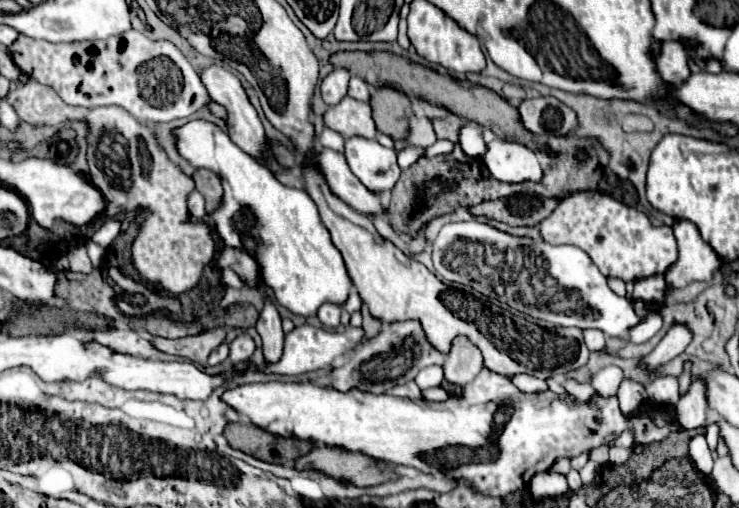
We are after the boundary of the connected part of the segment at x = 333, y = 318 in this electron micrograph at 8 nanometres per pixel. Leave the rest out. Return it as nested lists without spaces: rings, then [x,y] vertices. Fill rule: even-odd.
[[[323,304],[321,308],[319,308],[319,320],[323,322],[323,326],[329,326],[329,328],[337,328],[341,322],[339,322],[339,318],[341,318],[341,308],[339,306],[335,306],[335,304]]]

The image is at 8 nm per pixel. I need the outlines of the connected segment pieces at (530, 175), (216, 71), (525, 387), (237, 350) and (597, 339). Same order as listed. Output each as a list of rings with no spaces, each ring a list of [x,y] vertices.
[[[489,138],[483,162],[491,170],[493,178],[497,178],[499,182],[509,184],[519,184],[526,180],[539,182],[543,176],[537,152],[517,142]]]
[[[211,64],[211,66],[201,68],[201,82],[203,82],[203,86],[205,86],[207,92],[209,92],[209,96],[211,96],[215,102],[227,106],[227,110],[229,110],[227,130],[229,130],[231,140],[233,140],[241,150],[245,150],[247,154],[251,154],[255,160],[259,160],[259,162],[265,164],[265,160],[259,158],[259,152],[265,150],[265,130],[263,130],[263,124],[261,124],[261,120],[259,120],[259,116],[257,116],[257,110],[251,106],[251,102],[249,102],[245,90],[243,90],[239,78],[237,78],[233,72],[225,70],[223,66]]]
[[[517,374],[517,376],[511,378],[511,382],[513,382],[519,390],[523,390],[523,392],[527,392],[527,394],[537,394],[537,392],[549,390],[549,386],[547,386],[545,380],[539,380],[539,378],[529,376],[529,374]]]
[[[239,334],[233,342],[231,342],[231,352],[229,352],[229,362],[231,364],[239,364],[239,362],[247,362],[253,356],[255,350],[255,342],[251,336],[247,334]]]
[[[585,330],[585,344],[591,352],[603,352],[605,348],[605,334],[599,330]]]

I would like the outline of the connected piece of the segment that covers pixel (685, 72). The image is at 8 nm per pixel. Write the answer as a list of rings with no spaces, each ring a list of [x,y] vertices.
[[[679,40],[663,42],[663,52],[657,58],[657,70],[671,84],[683,84],[689,76],[689,54]]]

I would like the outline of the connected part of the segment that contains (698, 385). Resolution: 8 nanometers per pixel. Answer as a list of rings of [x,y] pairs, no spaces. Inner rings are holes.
[[[699,378],[691,382],[691,388],[685,396],[681,396],[677,404],[677,424],[683,430],[695,430],[701,426],[707,426],[705,420],[707,402],[705,402],[705,386]]]

